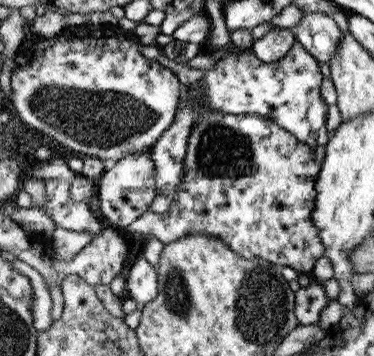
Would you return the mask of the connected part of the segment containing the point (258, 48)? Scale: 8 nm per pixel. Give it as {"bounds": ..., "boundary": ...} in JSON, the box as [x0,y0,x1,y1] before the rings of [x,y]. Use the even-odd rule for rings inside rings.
{"bounds":[252,28,296,63],"boundary":[[[273,28],[252,44],[253,54],[263,63],[274,63],[283,58],[296,42],[292,29]]]}

